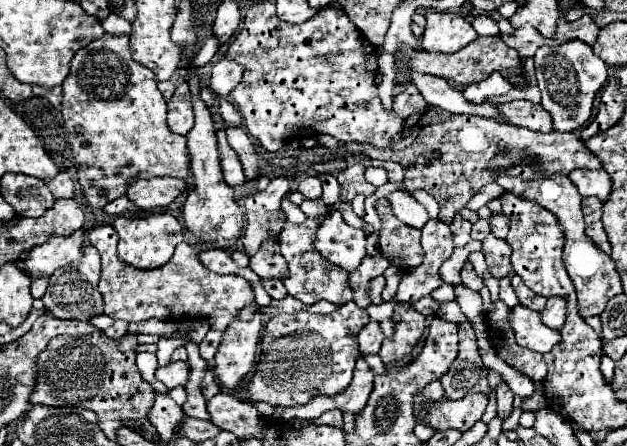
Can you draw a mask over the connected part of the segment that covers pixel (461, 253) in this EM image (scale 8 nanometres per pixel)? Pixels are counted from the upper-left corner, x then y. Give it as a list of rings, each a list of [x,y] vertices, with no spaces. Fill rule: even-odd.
[[[471,240],[465,248],[455,248],[455,250],[453,250],[451,258],[439,268],[439,274],[441,274],[443,282],[447,282],[447,284],[457,284],[457,282],[461,282],[459,270],[463,268],[463,262],[467,260],[467,254],[473,252],[473,250],[481,250],[481,242]]]

